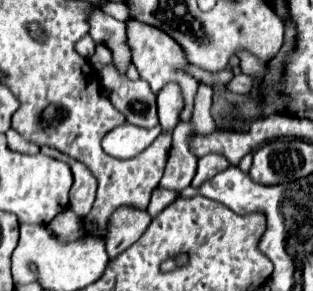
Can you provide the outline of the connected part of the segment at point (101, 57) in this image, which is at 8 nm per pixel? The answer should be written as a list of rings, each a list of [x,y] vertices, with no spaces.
[[[96,44],[96,54],[94,54],[92,62],[94,62],[96,66],[108,66],[108,64],[112,62],[112,52],[110,52],[110,48],[104,46],[104,44]]]

